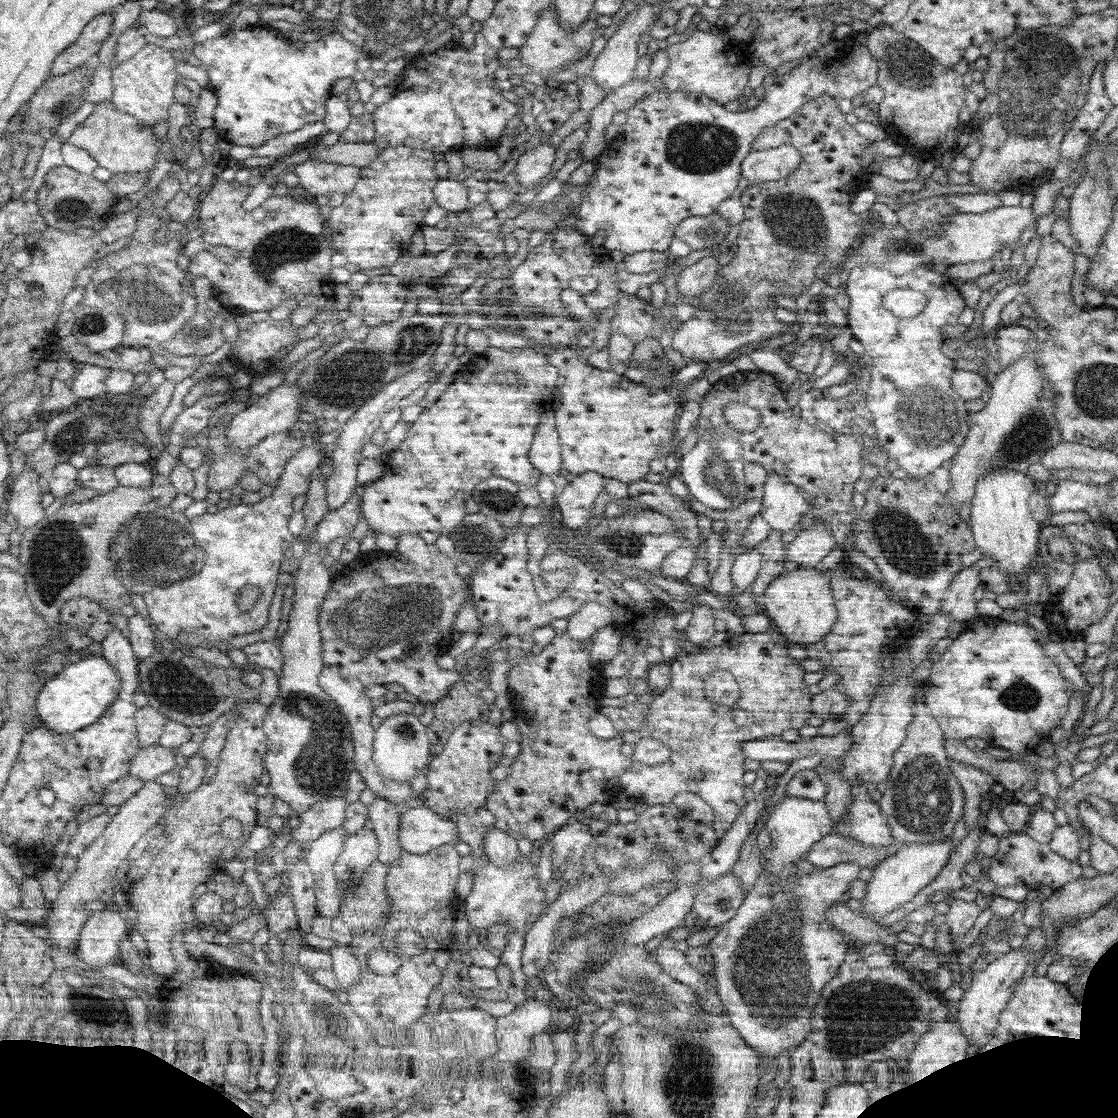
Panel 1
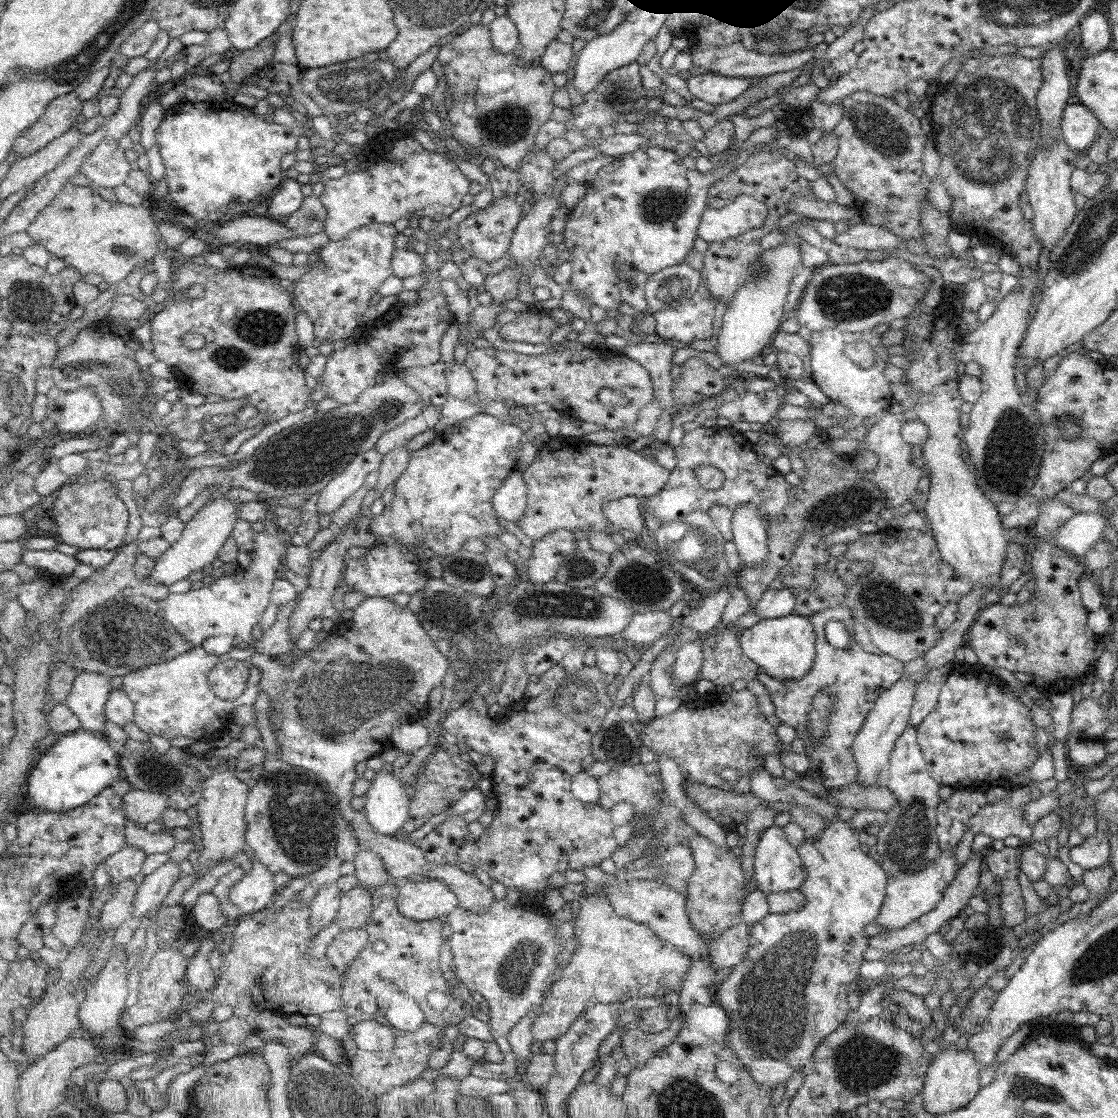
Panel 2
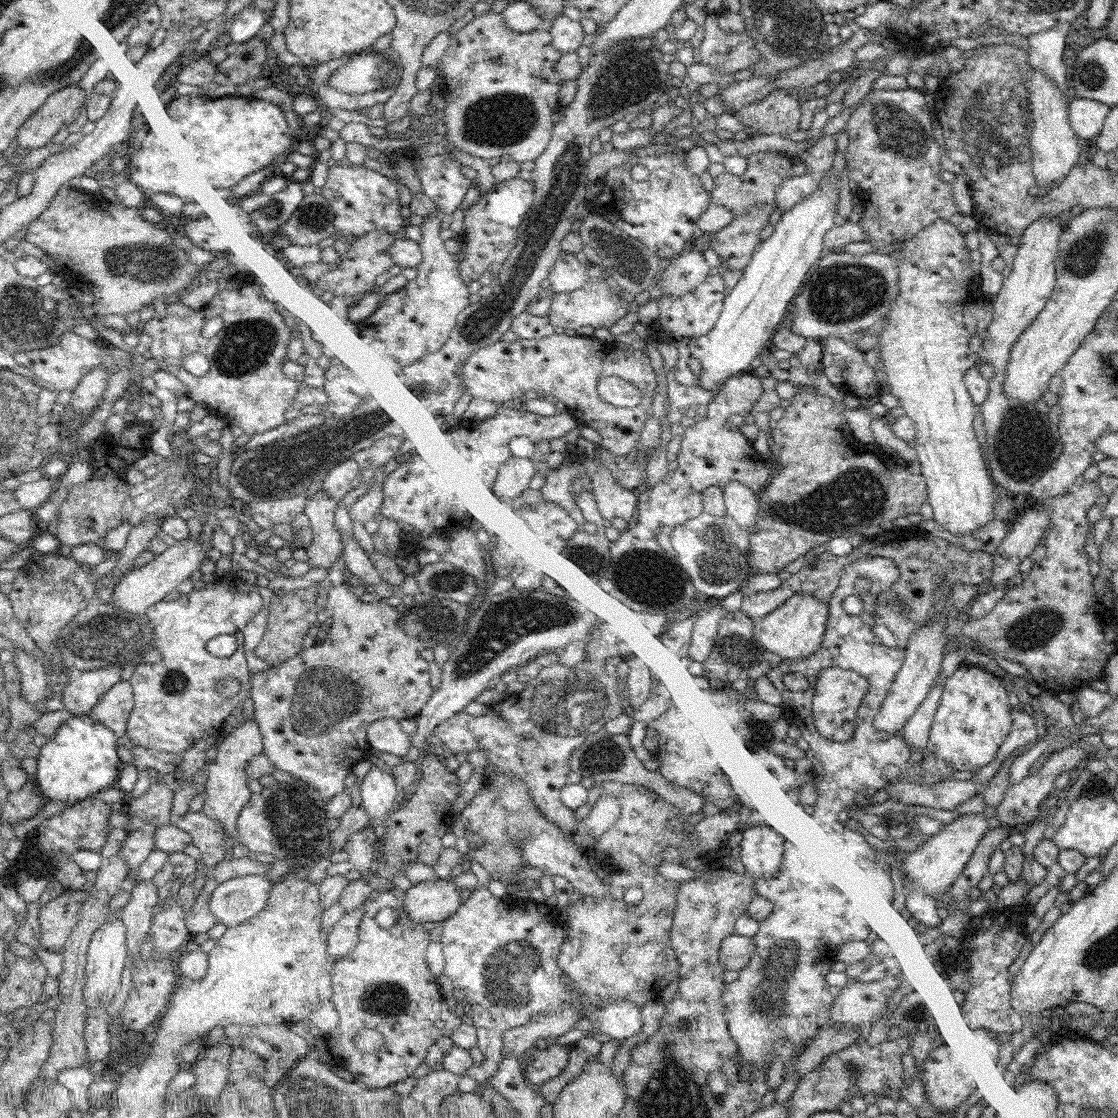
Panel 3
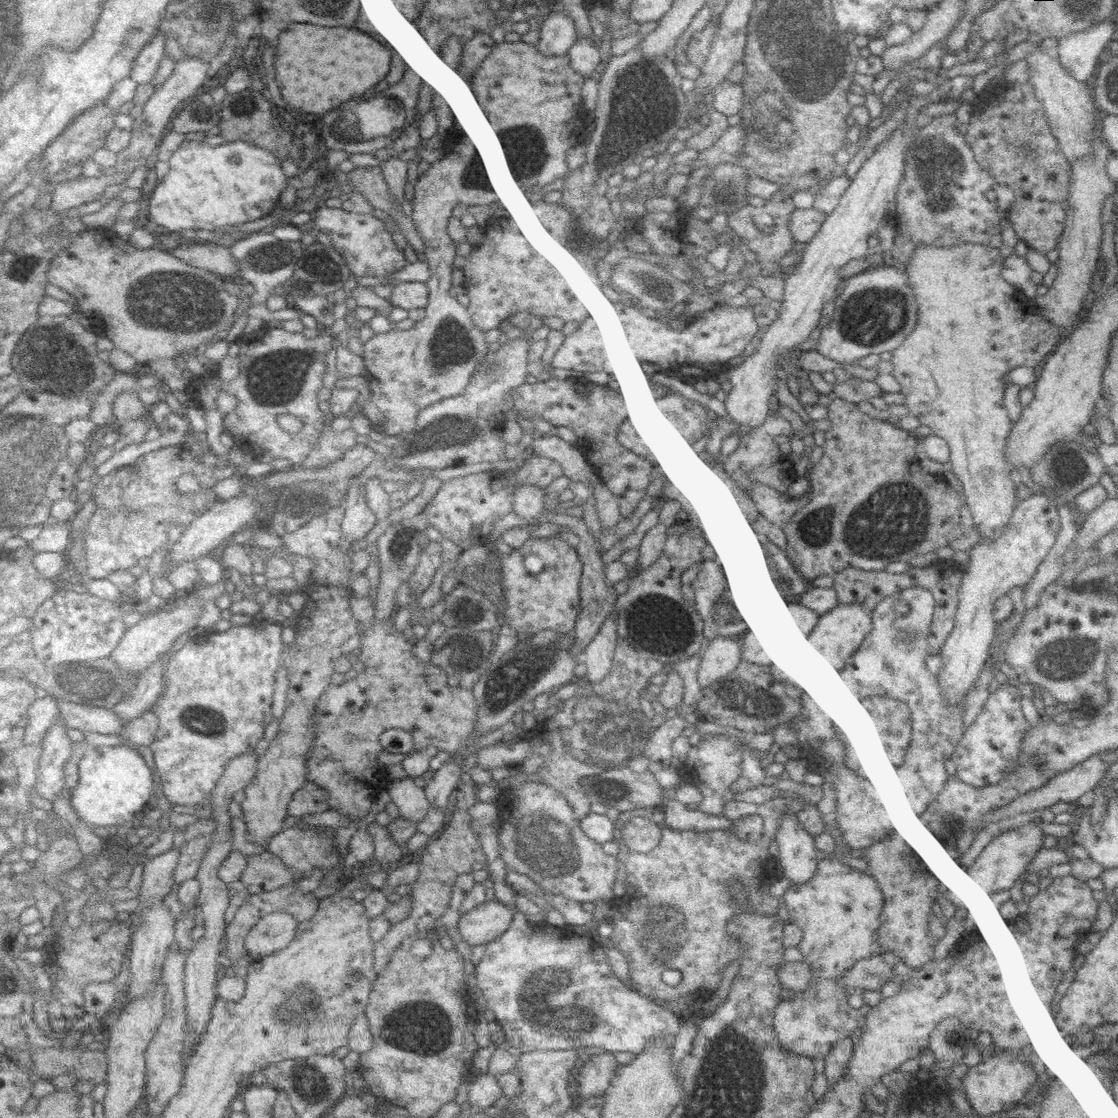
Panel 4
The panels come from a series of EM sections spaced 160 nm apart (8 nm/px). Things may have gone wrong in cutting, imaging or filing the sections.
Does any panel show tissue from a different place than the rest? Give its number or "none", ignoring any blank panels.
none

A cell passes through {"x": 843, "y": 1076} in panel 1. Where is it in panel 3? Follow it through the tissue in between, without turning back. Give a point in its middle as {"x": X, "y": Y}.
{"x": 869, "y": 1070}

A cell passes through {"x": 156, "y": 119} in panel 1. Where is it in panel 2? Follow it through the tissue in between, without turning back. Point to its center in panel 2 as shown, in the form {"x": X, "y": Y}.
{"x": 109, "y": 167}

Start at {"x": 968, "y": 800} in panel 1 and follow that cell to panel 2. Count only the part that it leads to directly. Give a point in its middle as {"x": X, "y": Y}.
{"x": 999, "y": 820}

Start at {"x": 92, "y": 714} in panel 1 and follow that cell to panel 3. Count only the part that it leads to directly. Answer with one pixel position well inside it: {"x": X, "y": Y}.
{"x": 84, "y": 759}

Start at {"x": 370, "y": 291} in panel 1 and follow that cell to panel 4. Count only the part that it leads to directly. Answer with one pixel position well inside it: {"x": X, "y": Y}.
{"x": 529, "y": 109}

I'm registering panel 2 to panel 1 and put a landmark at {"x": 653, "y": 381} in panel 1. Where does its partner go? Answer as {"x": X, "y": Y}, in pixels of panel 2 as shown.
{"x": 621, "y": 442}

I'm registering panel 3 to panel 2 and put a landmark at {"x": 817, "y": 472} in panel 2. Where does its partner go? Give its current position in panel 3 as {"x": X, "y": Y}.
{"x": 820, "y": 469}

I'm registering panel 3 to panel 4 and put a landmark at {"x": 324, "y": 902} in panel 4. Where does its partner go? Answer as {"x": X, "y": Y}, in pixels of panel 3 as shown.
{"x": 289, "y": 870}

